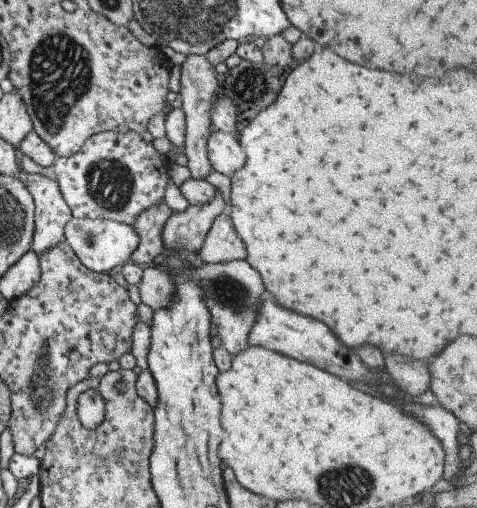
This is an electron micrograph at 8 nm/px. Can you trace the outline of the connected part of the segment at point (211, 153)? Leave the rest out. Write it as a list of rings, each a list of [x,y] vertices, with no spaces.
[[[209,131],[206,152],[212,169],[227,177],[241,169],[246,160],[237,136],[223,132]]]

